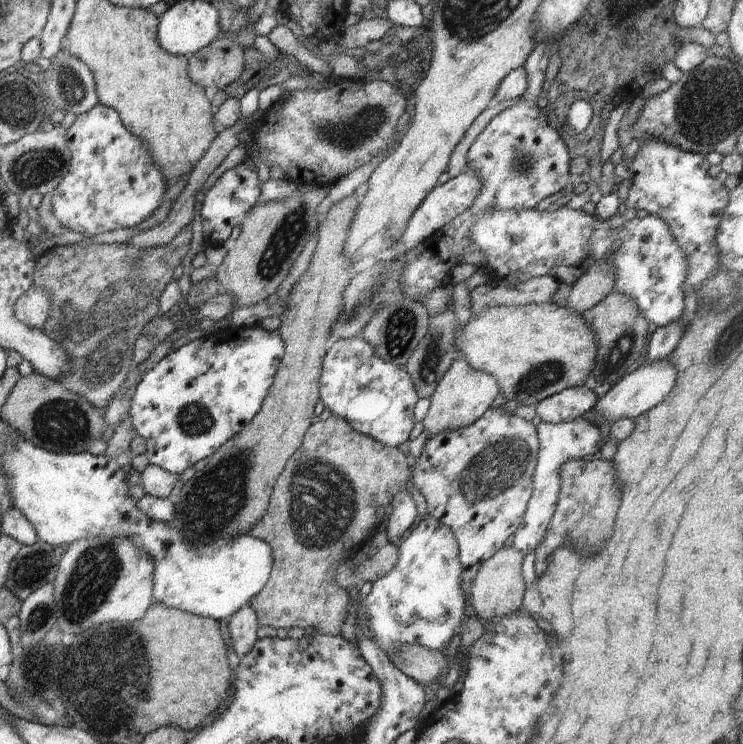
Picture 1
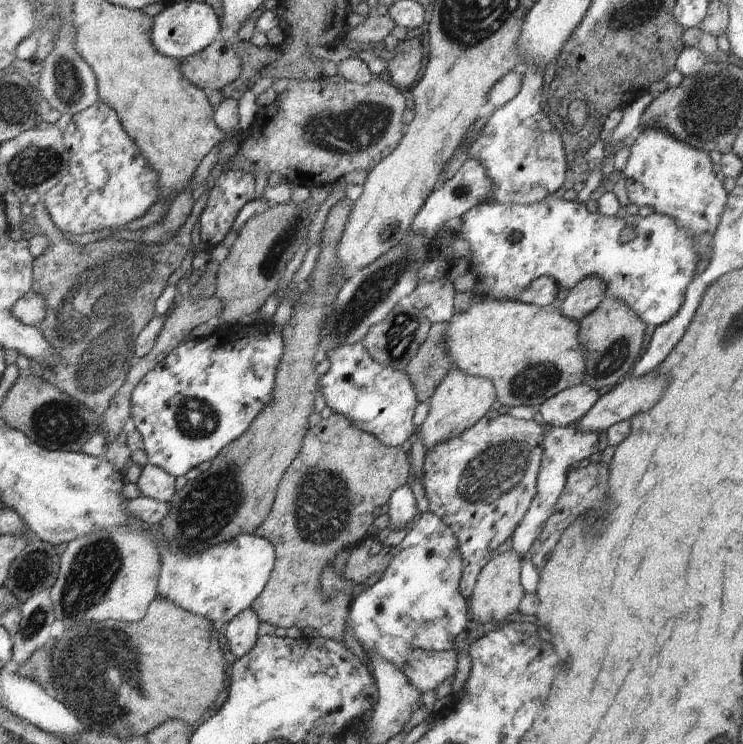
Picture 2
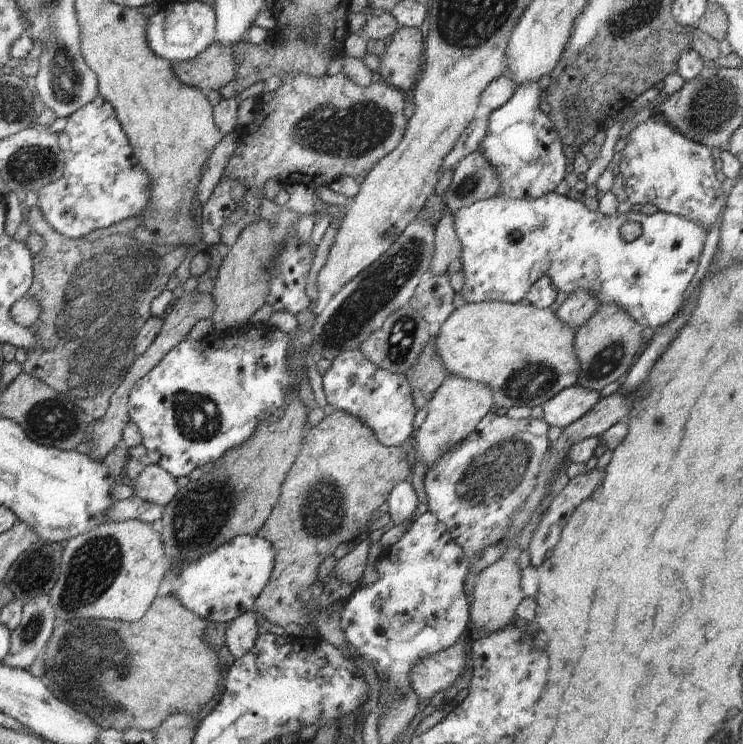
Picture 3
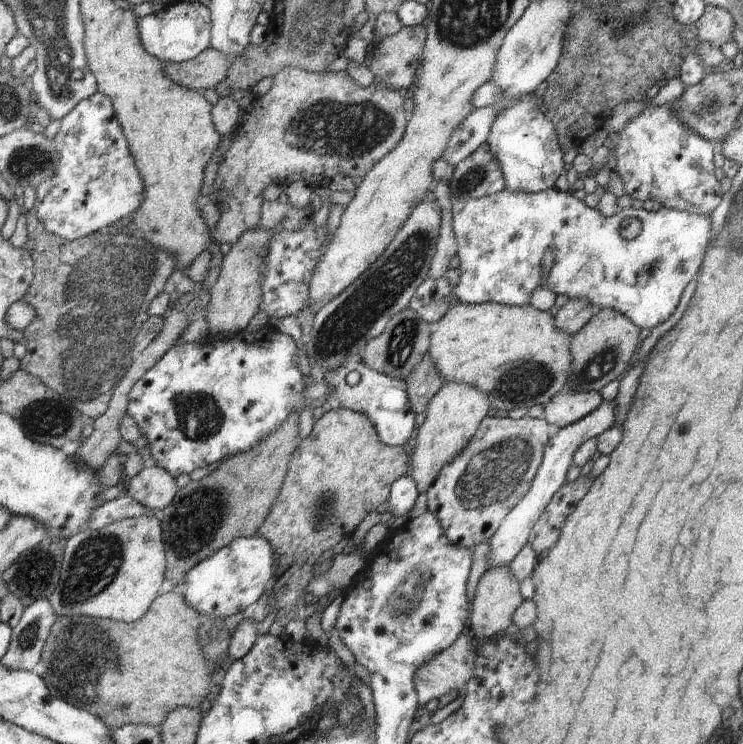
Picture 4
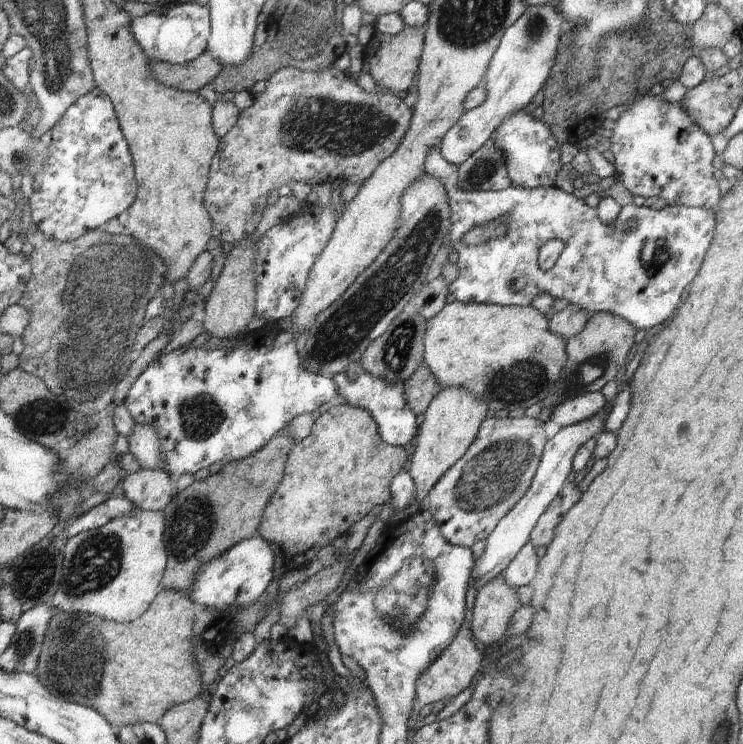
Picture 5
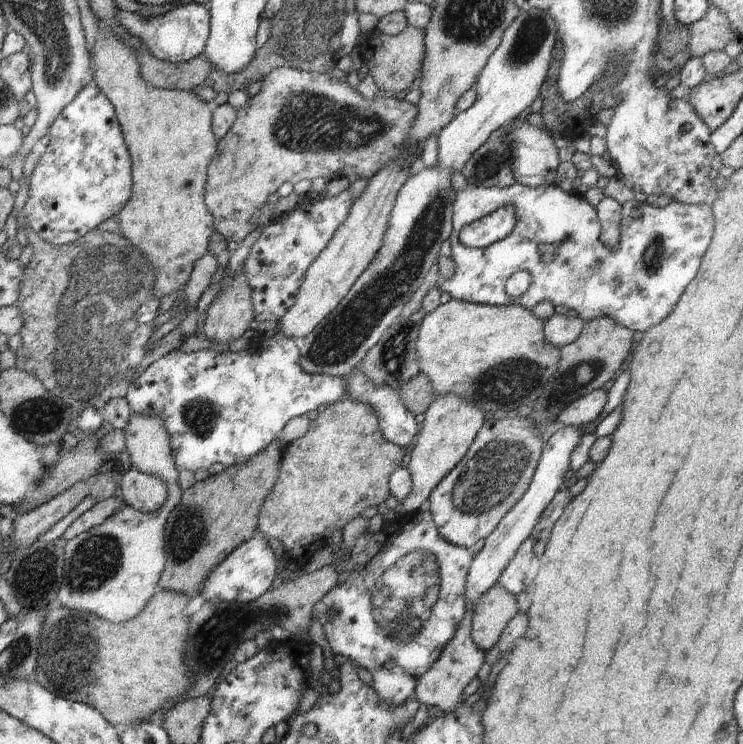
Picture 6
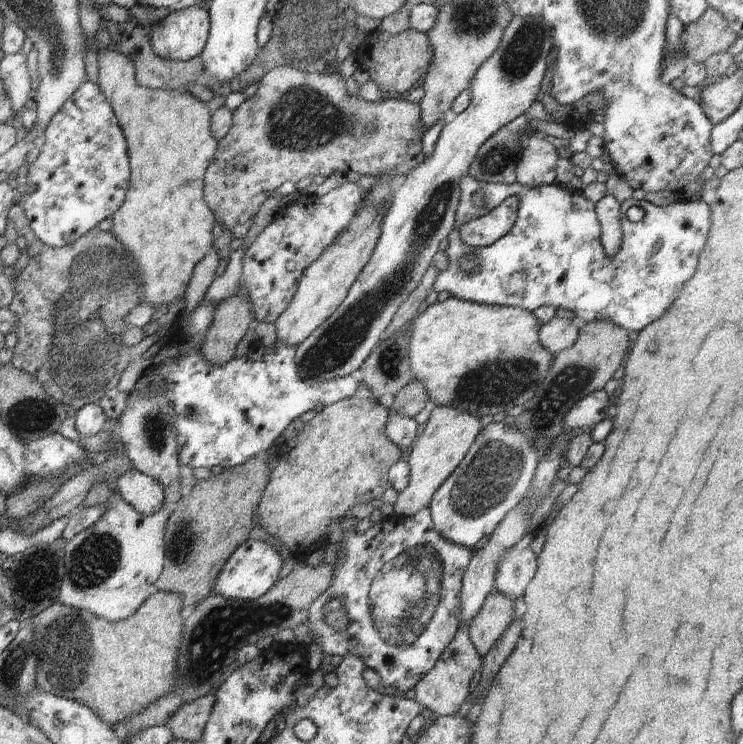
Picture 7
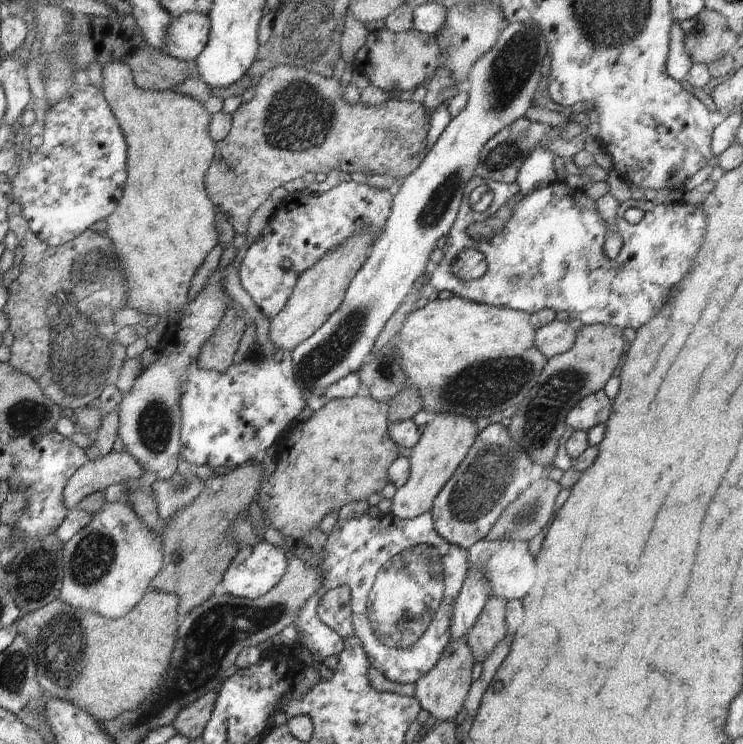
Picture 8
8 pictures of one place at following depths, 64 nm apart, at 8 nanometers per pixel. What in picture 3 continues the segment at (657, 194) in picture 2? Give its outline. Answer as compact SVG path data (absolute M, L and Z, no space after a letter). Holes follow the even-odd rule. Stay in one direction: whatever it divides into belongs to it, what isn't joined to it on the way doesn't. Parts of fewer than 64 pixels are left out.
M662 114L650 116L646 122L636 122L627 138L618 164L624 177L627 199L632 204L654 204L660 212L698 222L710 232L727 199L715 176L711 148L680 134Z

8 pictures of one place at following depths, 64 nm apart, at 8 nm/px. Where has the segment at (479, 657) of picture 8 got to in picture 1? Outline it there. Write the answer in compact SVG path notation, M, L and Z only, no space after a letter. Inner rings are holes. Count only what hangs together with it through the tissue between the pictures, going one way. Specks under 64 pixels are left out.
M512 546L500 549L482 566L474 580L468 600L471 612L476 614L480 620L488 622L522 611L521 605L526 590L521 574L524 558L525 555Z

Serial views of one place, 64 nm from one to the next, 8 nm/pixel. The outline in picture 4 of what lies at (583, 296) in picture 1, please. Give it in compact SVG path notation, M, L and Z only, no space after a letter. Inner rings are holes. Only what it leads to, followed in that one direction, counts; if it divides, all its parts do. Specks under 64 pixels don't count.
M586 298L569 299L556 313L554 326L572 337L600 310L600 306L592 306Z

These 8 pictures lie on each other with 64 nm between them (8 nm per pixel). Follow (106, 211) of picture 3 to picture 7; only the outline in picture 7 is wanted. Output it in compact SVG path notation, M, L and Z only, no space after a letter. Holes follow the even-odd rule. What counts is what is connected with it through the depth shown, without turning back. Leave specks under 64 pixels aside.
M89 80L64 102L48 122L43 135L46 142L40 155L25 168L28 190L16 204L22 207L28 226L38 240L51 247L63 247L95 229L98 223L110 218L124 204L131 175L127 142L106 96L96 83Z

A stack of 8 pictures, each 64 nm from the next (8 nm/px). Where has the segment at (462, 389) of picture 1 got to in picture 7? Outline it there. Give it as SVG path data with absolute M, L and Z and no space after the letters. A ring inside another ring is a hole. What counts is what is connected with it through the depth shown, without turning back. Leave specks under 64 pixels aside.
M452 406L430 407L430 417L420 429L407 462L410 467L410 482L402 492L397 492L398 499L393 505L398 516L414 516L420 510L429 508L434 492L442 486L442 482L458 468L458 464L464 460L482 426L481 418L470 414L468 410L458 410Z

